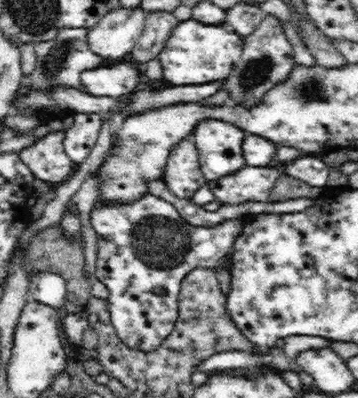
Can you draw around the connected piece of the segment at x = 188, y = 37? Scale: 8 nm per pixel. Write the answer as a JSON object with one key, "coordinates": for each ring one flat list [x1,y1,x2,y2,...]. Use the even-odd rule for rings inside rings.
{"coordinates":[[183,21,175,27,171,33,165,49,158,55,158,60,163,65,163,79,167,85,199,85,199,83,211,83,223,77,229,77,233,71,233,65,242,56,244,38,233,31,227,31,219,25,203,25,199,21]]}

